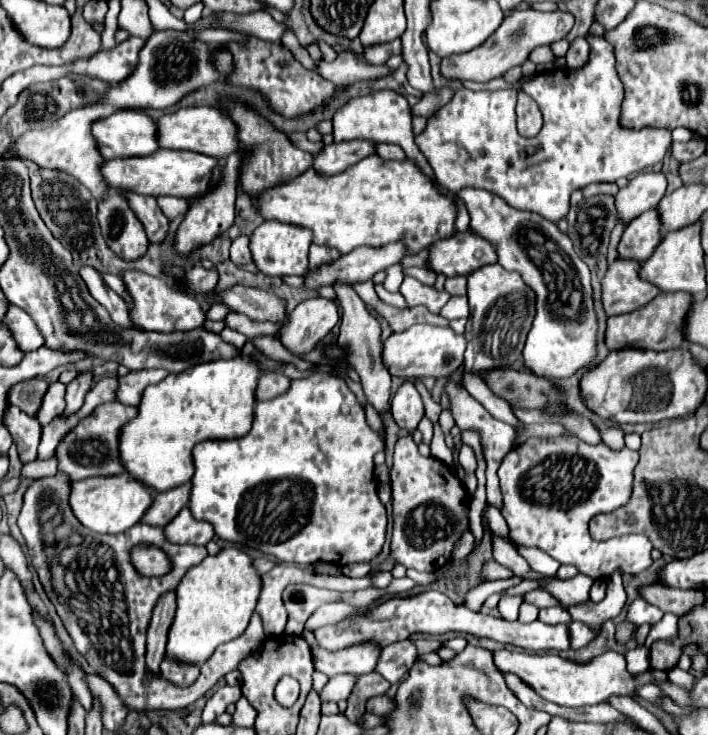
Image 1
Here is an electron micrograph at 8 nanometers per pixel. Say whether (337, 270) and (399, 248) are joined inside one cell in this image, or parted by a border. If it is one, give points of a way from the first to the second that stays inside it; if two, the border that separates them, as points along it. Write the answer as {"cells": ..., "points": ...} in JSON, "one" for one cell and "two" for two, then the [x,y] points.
{"cells":"one","points":[[339,265]]}

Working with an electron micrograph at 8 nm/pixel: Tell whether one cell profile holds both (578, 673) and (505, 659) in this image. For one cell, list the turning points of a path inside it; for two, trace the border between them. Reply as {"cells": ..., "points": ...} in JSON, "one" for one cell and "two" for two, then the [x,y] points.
{"cells":"one","points":[[562,678]]}

